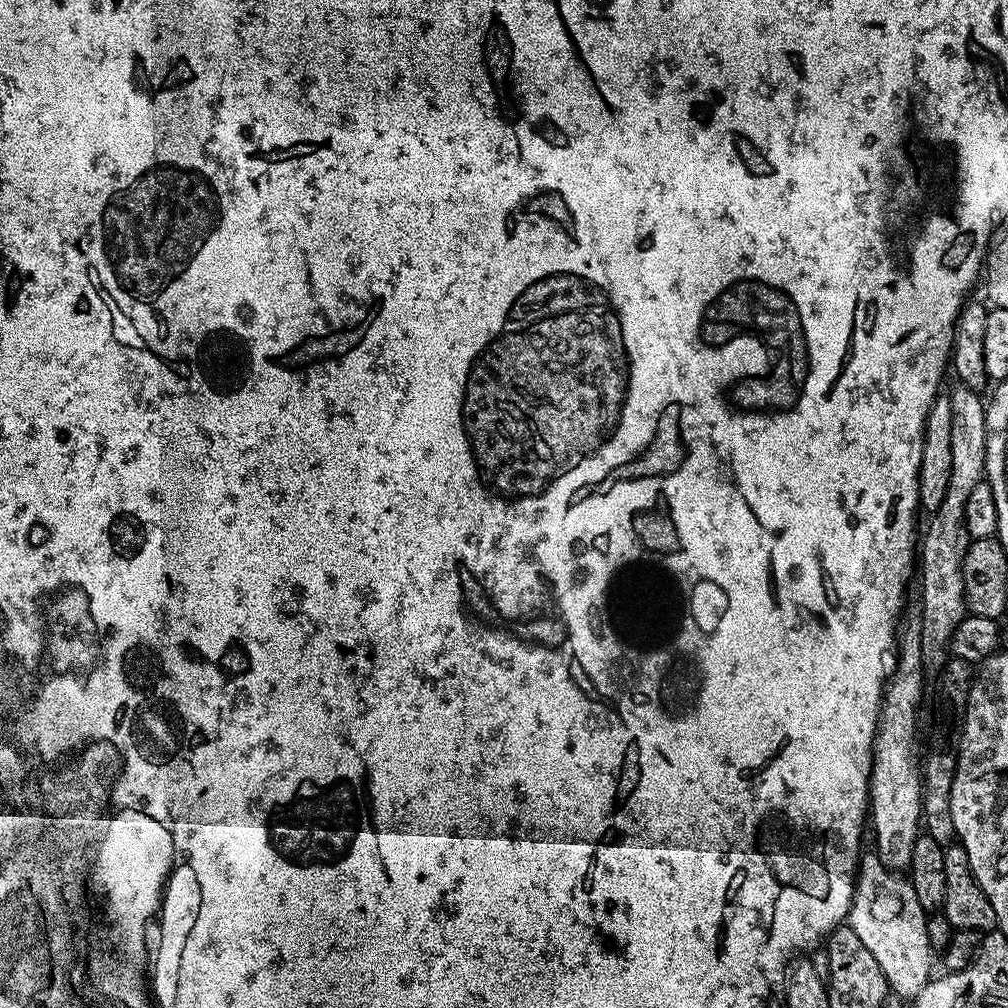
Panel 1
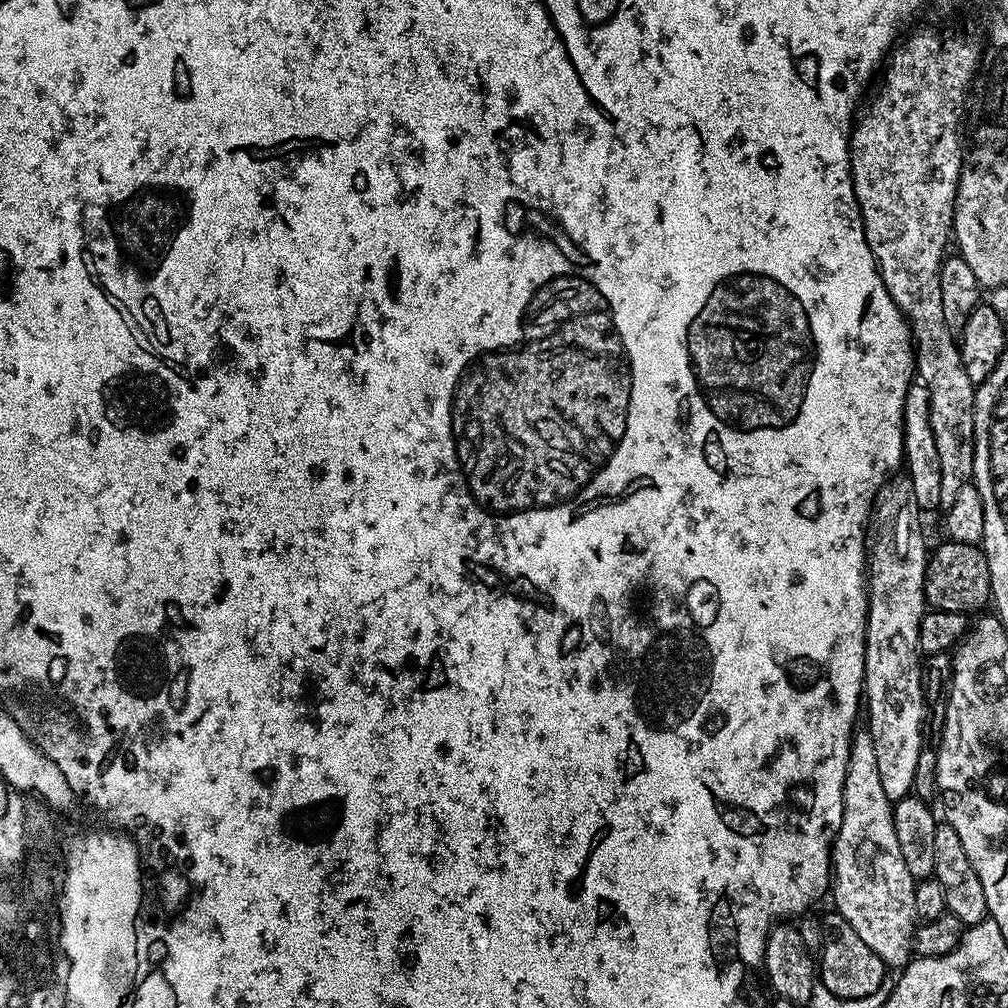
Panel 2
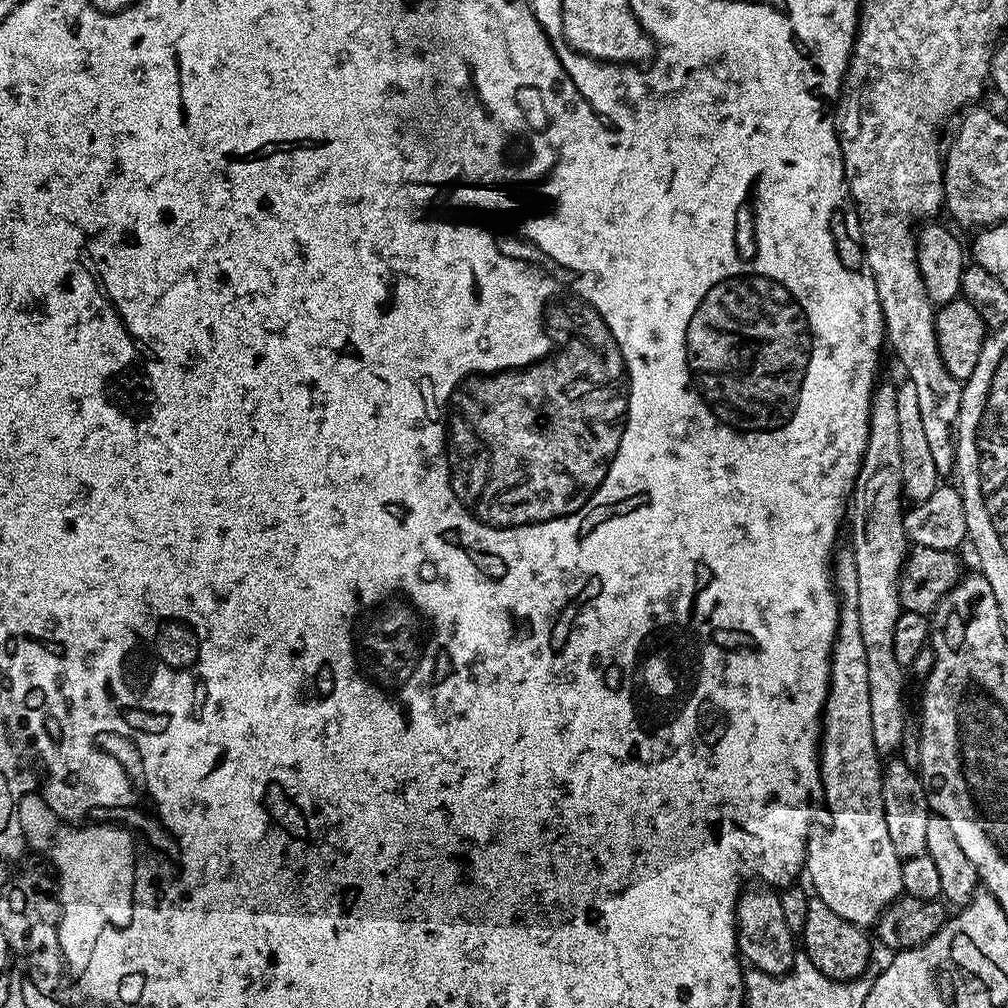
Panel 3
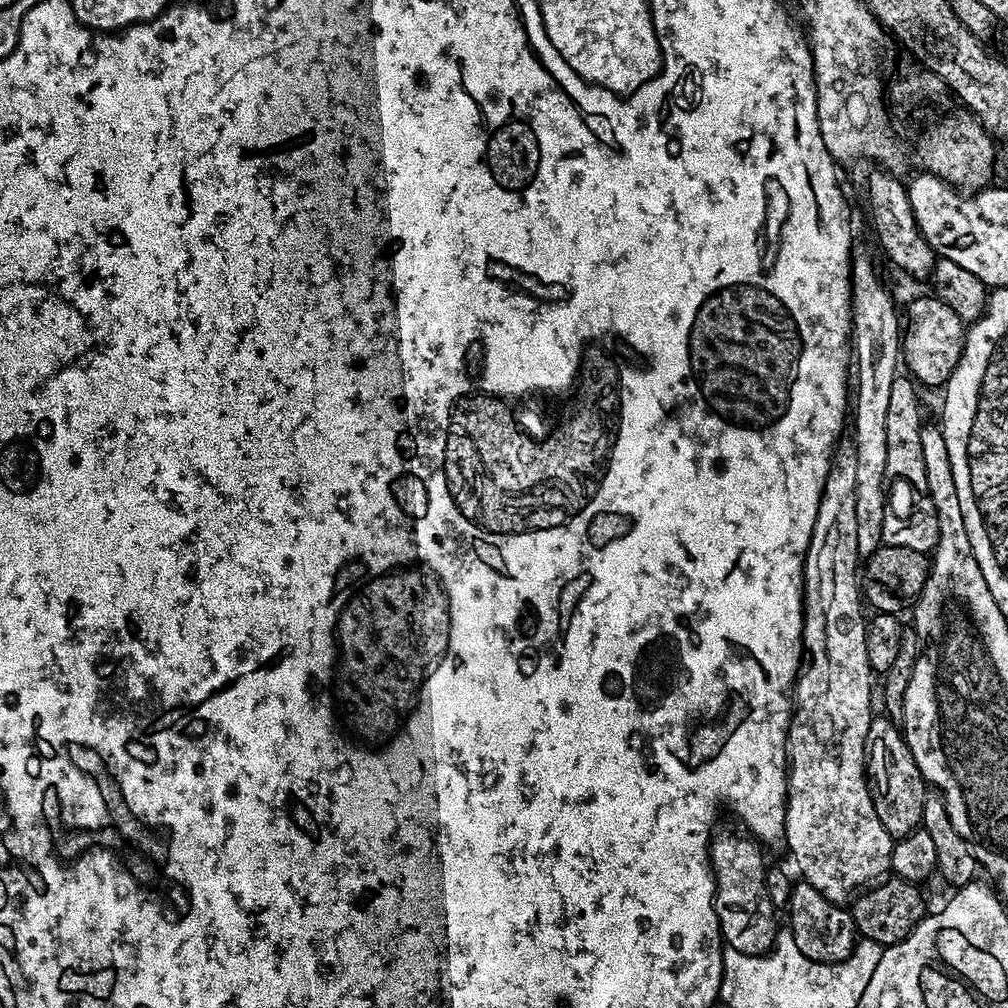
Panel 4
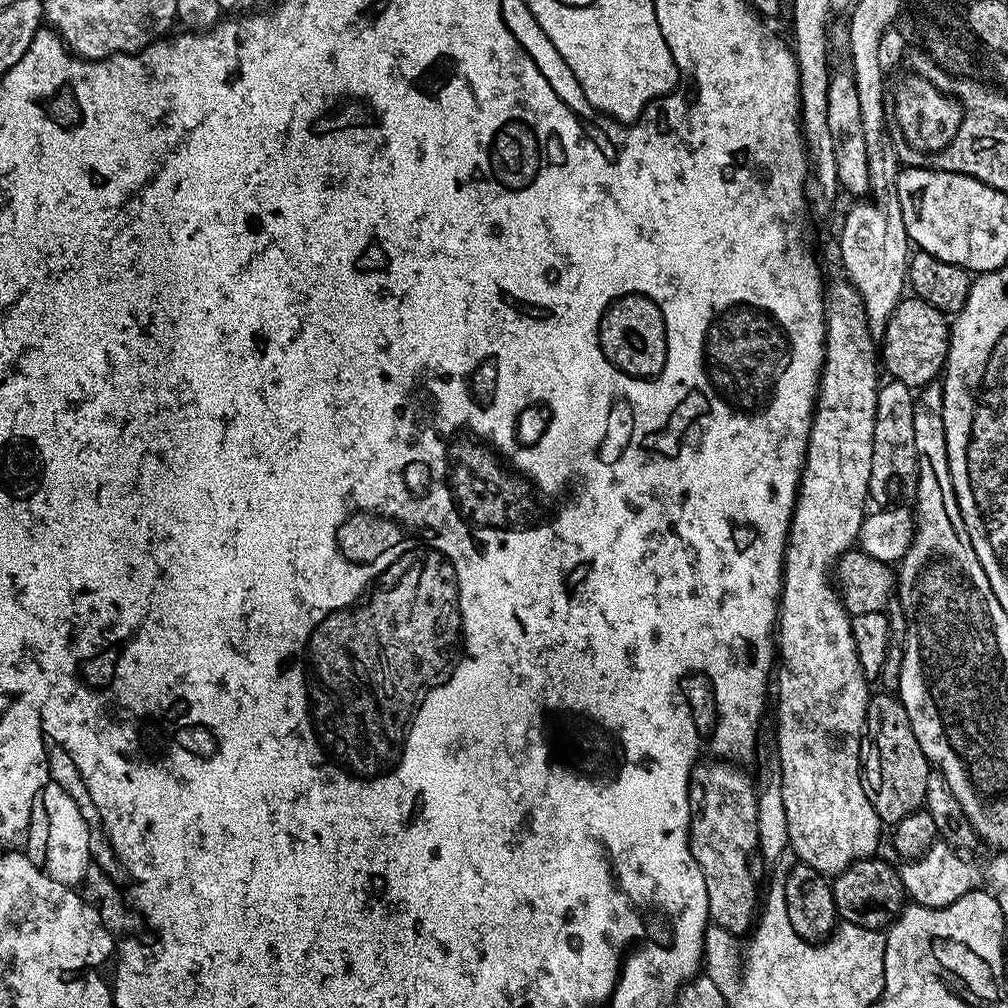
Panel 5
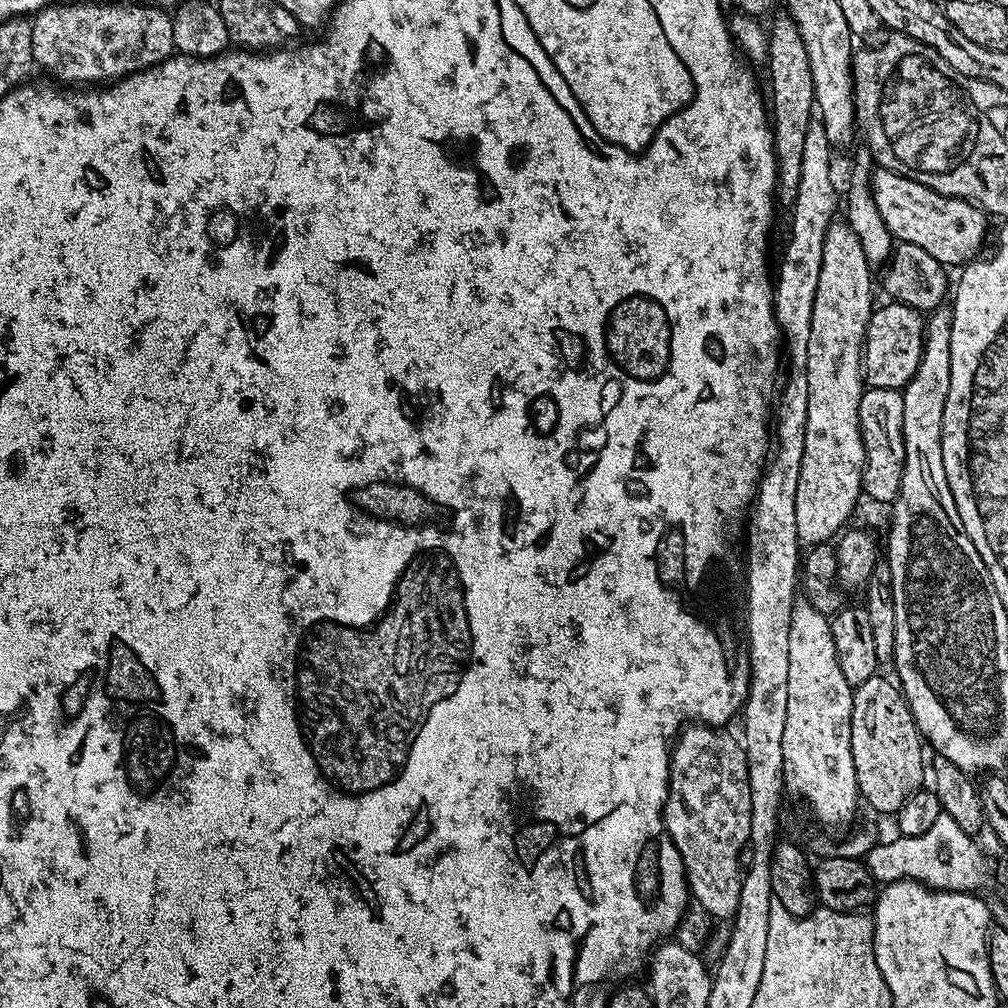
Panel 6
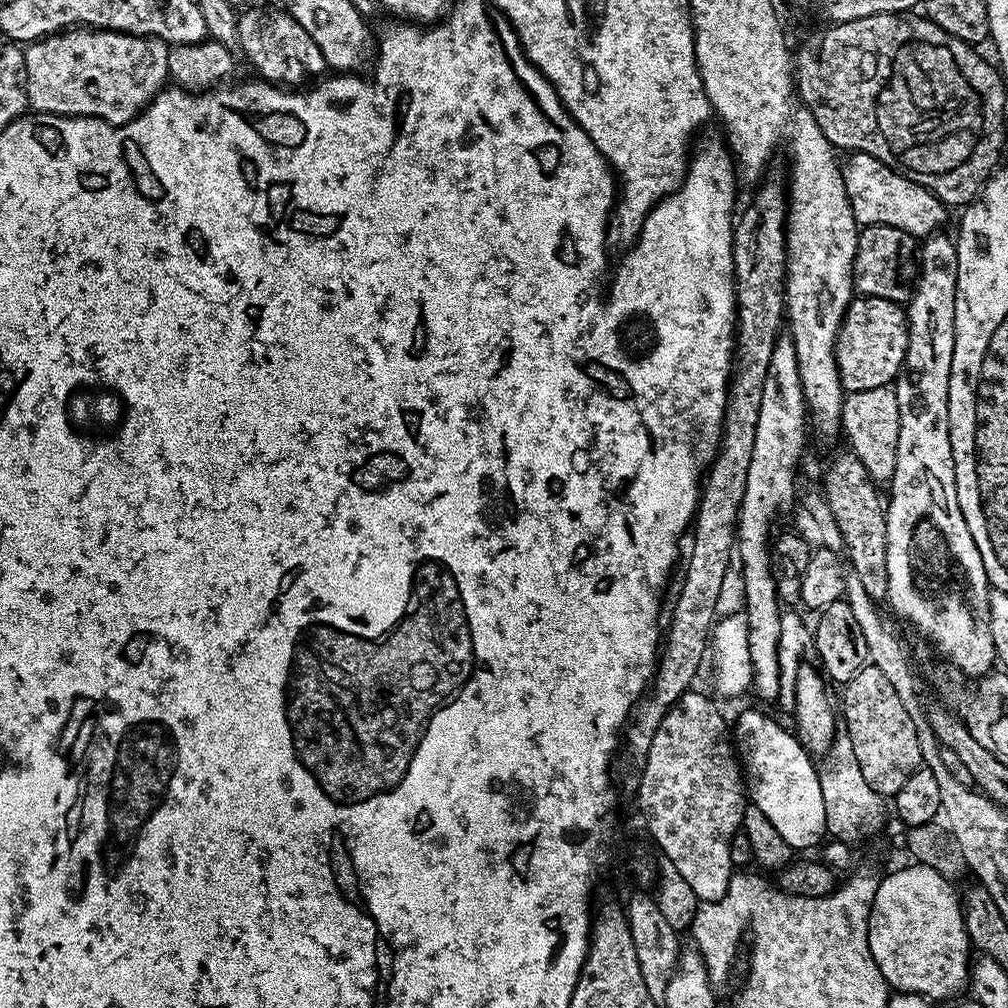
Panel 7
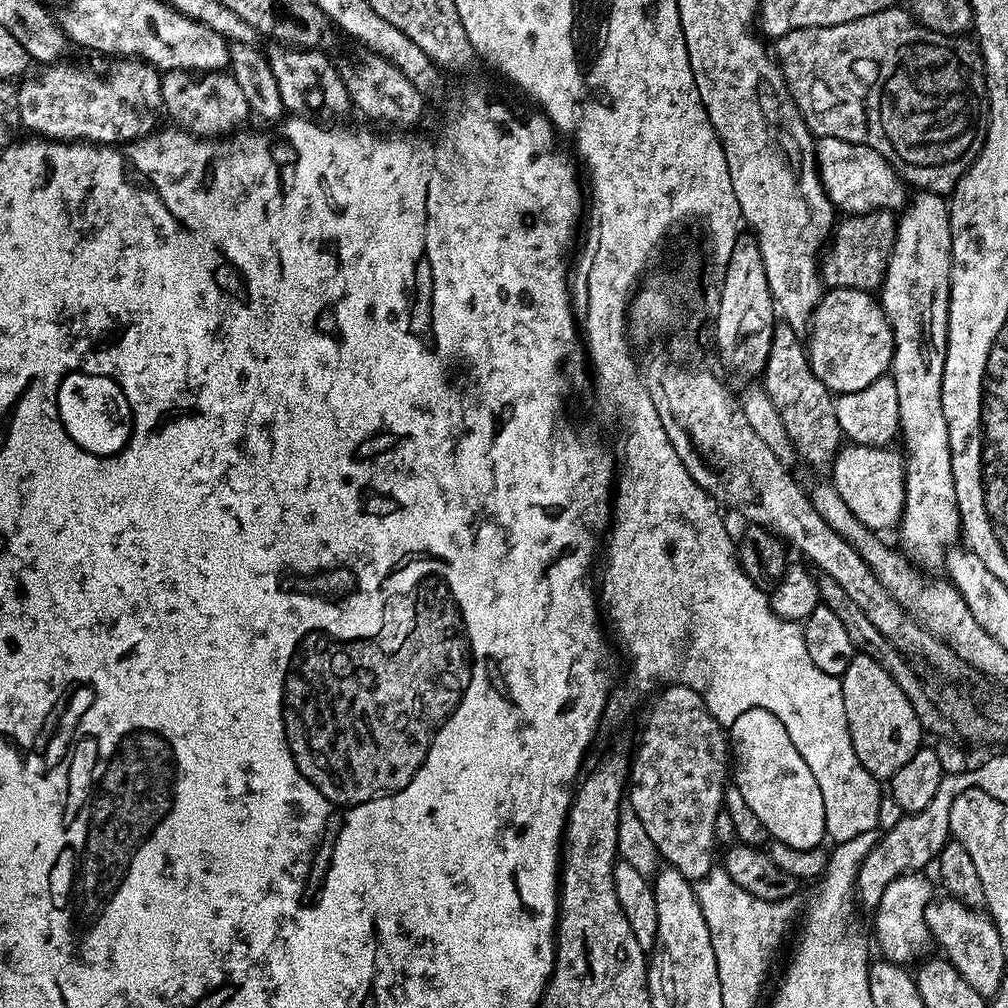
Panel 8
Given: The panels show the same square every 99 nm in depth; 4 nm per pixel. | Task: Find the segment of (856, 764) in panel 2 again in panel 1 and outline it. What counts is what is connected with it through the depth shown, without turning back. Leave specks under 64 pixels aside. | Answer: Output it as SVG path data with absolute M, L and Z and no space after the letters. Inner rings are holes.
M875 854L865 855L858 865L852 908L848 911L847 927L858 934L862 946L874 954L889 989L901 1001L911 1001L929 980L933 979L934 949L928 937L929 913L918 902L912 881L899 871L887 868ZM901 876L901 877L900 877ZM897 992L897 993L896 993Z

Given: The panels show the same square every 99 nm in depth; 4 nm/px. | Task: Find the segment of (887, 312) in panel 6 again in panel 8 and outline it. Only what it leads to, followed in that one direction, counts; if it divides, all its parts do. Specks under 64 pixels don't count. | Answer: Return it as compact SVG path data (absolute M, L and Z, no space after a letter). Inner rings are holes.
M830 288L812 311L806 351L814 374L833 394L863 390L891 369L894 354L892 327L880 301L871 292Z

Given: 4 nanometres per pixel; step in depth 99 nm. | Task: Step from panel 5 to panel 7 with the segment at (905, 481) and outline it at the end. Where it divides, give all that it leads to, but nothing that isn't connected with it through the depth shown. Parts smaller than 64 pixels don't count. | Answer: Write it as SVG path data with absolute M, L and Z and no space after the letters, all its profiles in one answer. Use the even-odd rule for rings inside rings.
M885 386L874 390L858 390L849 392L844 398L844 410L842 412L842 432L848 435L847 447L853 456L866 466L868 476L873 482L891 481L894 474L894 466L898 462L898 398L896 397L895 387Z

